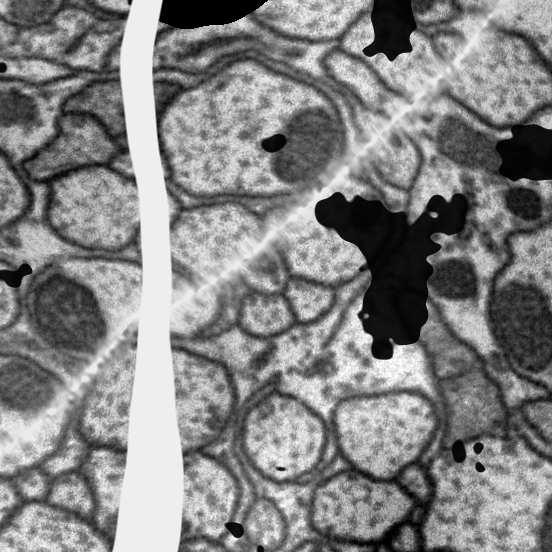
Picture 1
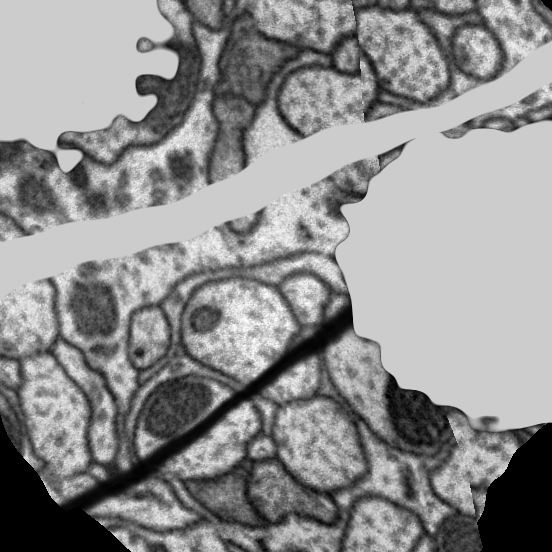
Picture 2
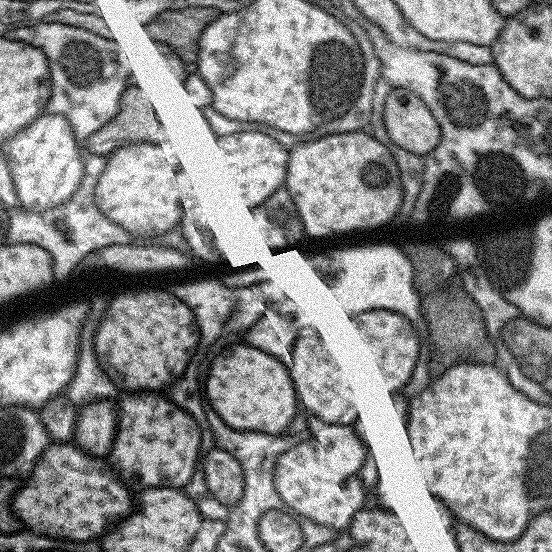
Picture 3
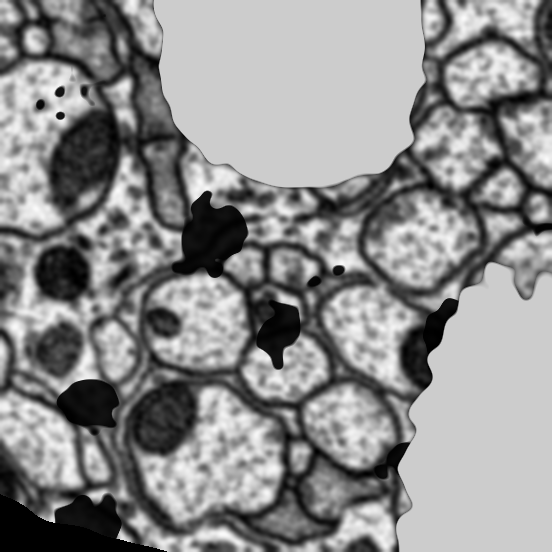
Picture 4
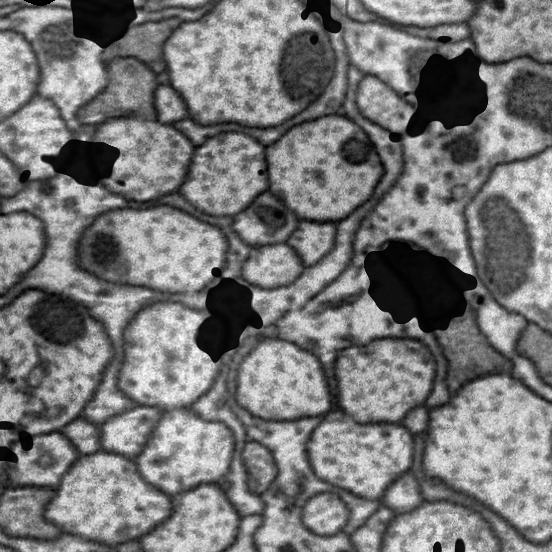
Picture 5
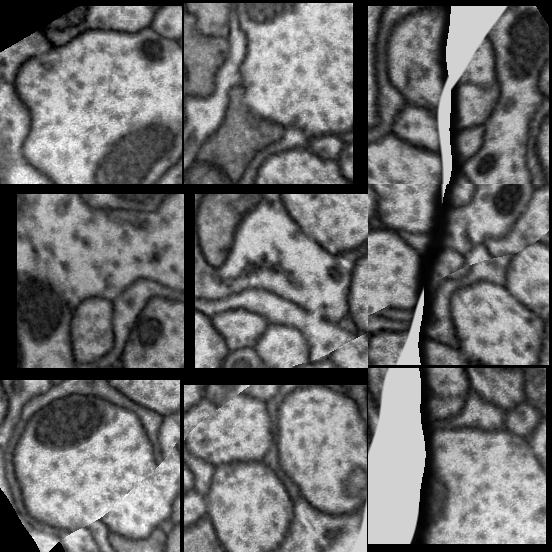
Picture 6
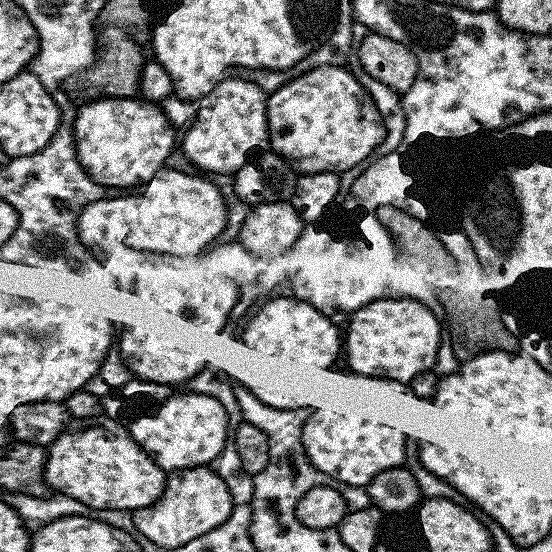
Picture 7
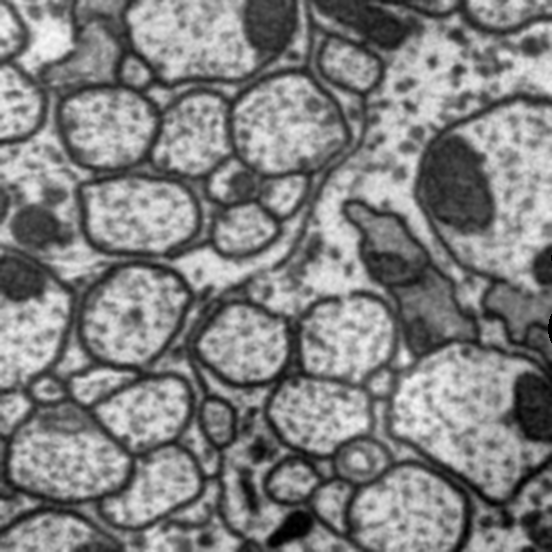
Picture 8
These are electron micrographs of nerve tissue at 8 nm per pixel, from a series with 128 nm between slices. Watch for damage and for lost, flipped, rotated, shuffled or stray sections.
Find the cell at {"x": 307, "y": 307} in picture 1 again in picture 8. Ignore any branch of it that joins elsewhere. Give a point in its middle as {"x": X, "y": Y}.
{"x": 282, "y": 196}

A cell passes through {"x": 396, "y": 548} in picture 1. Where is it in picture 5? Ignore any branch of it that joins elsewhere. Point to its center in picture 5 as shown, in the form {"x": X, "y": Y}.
{"x": 404, "y": 496}

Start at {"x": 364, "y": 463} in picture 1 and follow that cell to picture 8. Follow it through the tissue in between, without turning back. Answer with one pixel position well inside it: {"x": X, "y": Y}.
{"x": 346, "y": 339}

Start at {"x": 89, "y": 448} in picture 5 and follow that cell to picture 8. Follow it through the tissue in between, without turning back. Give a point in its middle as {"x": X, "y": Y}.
{"x": 47, "y": 390}

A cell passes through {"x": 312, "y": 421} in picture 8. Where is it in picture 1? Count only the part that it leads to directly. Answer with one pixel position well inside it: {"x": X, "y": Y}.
{"x": 349, "y": 507}

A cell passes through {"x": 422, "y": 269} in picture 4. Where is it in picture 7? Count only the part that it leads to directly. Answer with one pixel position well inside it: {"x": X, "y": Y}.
{"x": 177, "y": 309}

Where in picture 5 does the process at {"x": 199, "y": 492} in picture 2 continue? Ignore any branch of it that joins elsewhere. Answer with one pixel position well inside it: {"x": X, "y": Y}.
{"x": 145, "y": 43}

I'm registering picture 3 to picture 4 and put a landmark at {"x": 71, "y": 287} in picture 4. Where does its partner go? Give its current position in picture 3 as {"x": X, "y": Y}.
{"x": 484, "y": 163}

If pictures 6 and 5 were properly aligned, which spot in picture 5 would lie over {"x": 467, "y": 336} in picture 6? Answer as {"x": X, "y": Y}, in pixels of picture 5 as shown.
{"x": 194, "y": 417}

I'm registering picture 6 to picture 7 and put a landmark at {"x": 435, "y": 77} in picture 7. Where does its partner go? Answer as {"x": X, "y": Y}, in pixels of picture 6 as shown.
{"x": 70, "y": 285}

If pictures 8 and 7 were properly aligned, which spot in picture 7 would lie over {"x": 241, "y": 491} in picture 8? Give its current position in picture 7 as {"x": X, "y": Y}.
{"x": 274, "y": 512}

